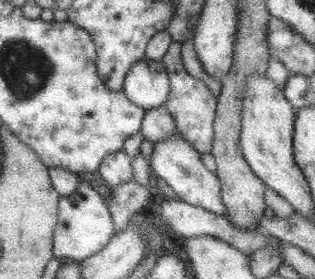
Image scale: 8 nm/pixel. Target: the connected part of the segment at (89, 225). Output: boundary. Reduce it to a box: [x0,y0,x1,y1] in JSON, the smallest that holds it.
[54,178,117,263]

